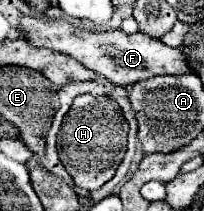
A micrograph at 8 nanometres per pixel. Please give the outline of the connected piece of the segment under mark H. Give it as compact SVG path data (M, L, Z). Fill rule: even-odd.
M79 94L73 100L73 106L65 116L59 132L57 150L61 164L73 176L79 188L91 192L101 188L105 182L109 182L115 176L115 170L121 164L127 150L127 132L129 124L123 118L117 100L95 94Z

